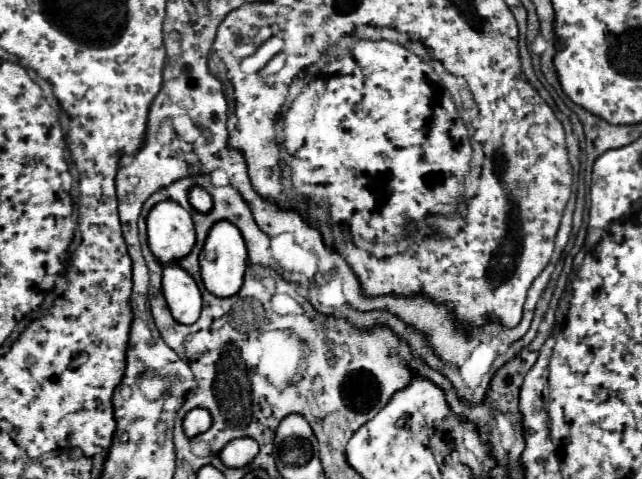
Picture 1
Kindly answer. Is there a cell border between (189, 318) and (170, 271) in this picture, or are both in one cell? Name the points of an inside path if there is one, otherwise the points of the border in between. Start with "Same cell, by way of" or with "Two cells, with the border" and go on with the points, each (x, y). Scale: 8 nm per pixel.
Same cell, by way of (190, 316)

